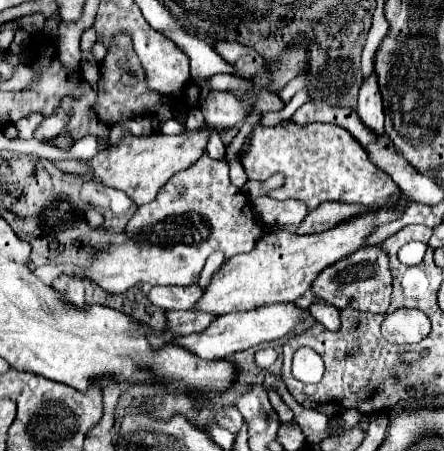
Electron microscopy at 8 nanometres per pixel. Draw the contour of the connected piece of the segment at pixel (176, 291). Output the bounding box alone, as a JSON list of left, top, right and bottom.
[145,285,203,311]

